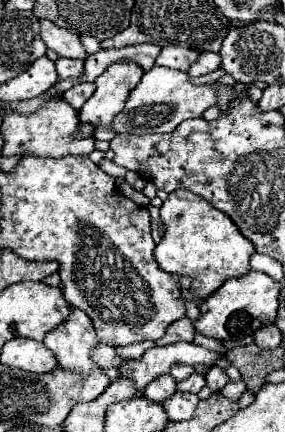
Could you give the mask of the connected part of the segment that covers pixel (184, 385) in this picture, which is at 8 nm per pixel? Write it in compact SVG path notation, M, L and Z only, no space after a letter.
M193 372L187 380L183 380L183 382L177 384L177 390L179 390L179 392L191 392L191 394L197 394L205 384L207 384L207 382L205 382L205 376L199 374L199 372Z

